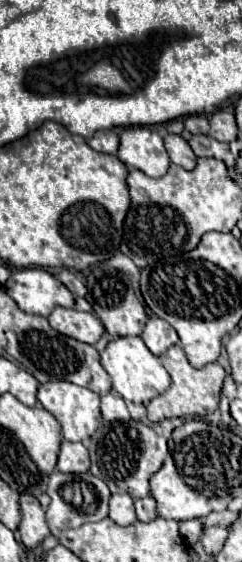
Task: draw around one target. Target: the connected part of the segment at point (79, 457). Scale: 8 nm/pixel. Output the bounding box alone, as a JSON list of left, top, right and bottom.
[57,442,89,474]

